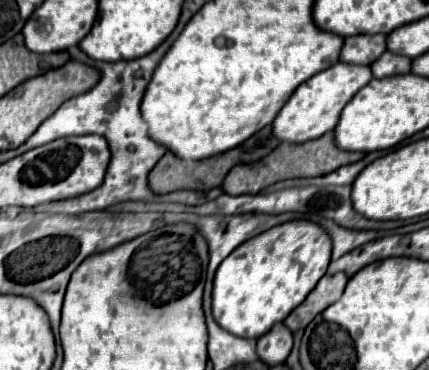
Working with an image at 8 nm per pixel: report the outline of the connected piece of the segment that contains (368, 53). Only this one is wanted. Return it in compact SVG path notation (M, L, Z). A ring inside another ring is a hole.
M353 36L345 38L339 62L345 64L359 64L359 66L369 66L373 64L381 54L385 52L385 36Z

